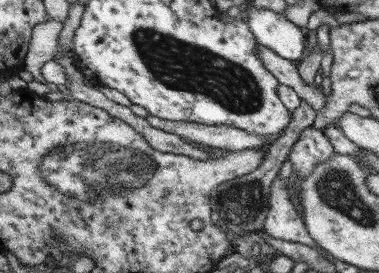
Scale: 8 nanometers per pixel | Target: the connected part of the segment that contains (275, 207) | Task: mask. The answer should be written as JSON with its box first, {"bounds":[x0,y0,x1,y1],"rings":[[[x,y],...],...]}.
{"bounds":[262,178,327,256],"rings":[[[275,178],[269,186],[269,204],[262,230],[277,240],[297,242],[315,248],[324,256],[327,252],[321,250],[307,232],[299,214],[289,201],[287,190],[285,190],[285,179]]]}

